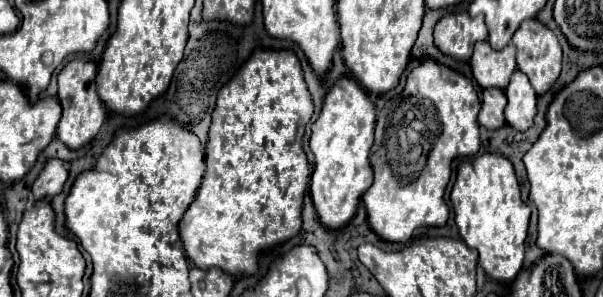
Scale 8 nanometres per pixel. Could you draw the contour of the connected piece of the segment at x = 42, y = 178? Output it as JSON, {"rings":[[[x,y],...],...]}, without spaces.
{"rings":[[[48,159],[48,163],[42,169],[42,173],[38,175],[38,179],[32,185],[34,199],[40,201],[40,199],[56,197],[62,191],[66,179],[68,179],[68,167],[64,165],[64,161]]]}

